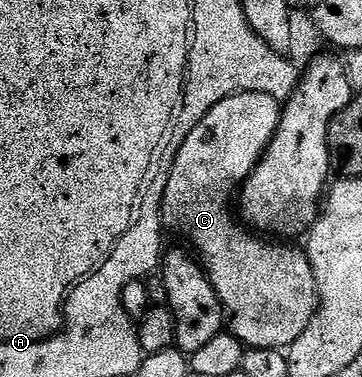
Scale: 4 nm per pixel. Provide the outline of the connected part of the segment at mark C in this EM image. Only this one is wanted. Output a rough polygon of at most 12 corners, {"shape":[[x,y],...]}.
{"shape":[[240,91],[179,140],[163,226],[193,247],[227,330],[291,347],[320,306],[307,254],[234,200],[280,124]]}

